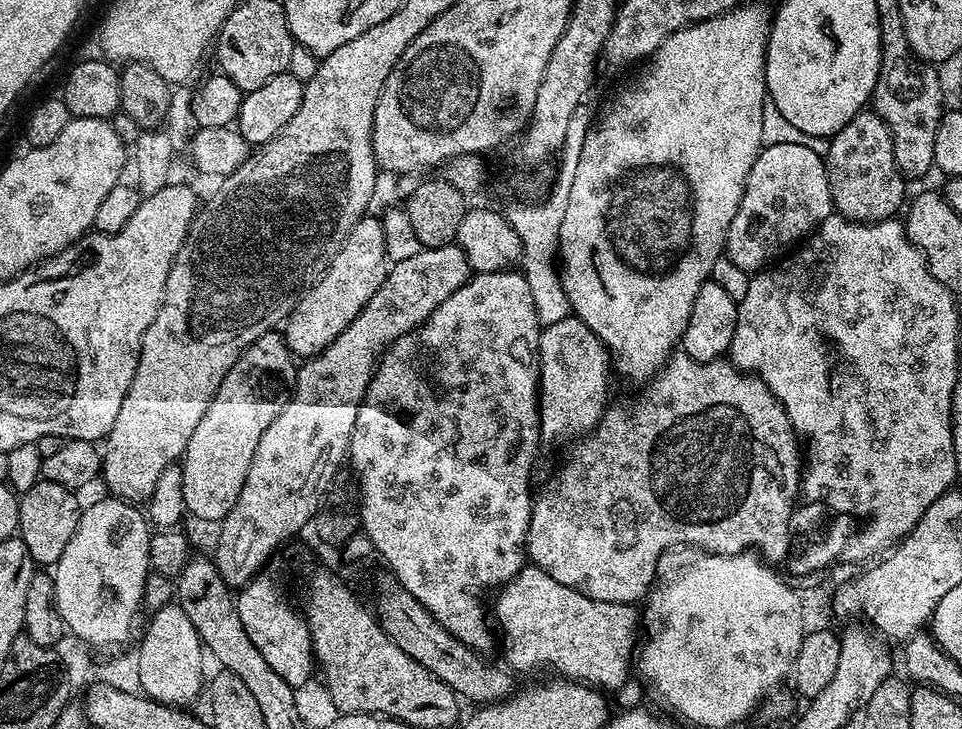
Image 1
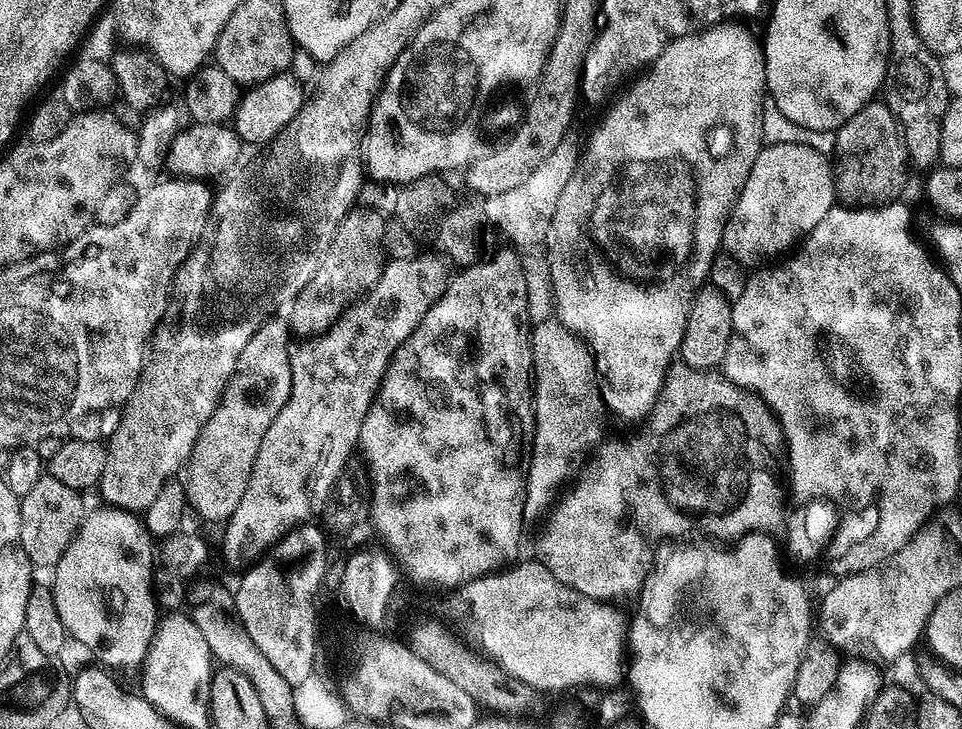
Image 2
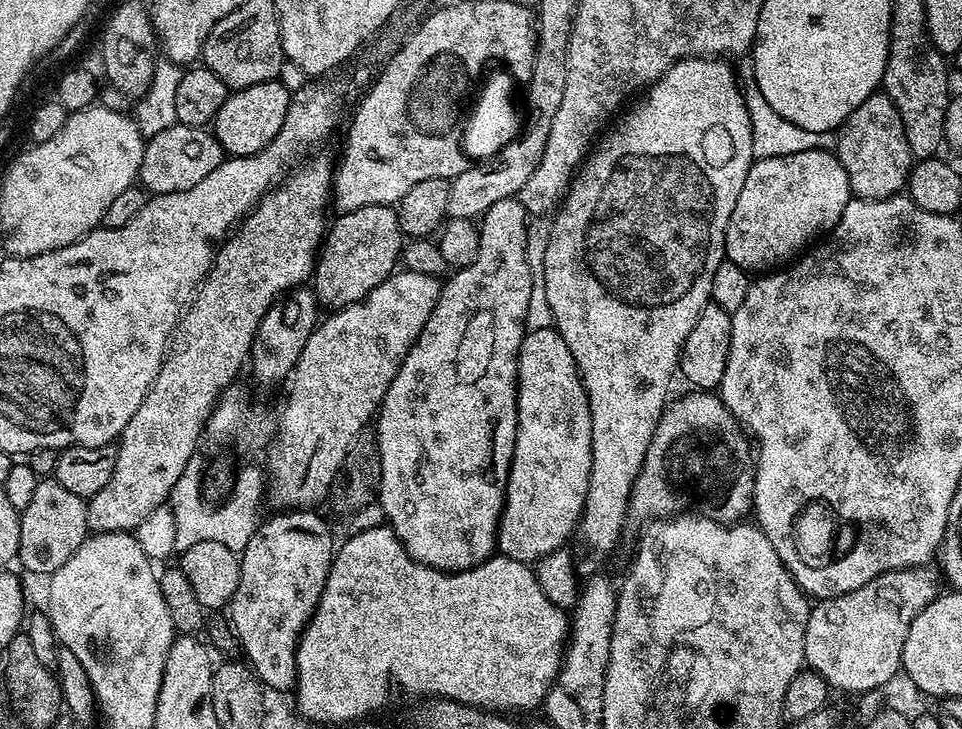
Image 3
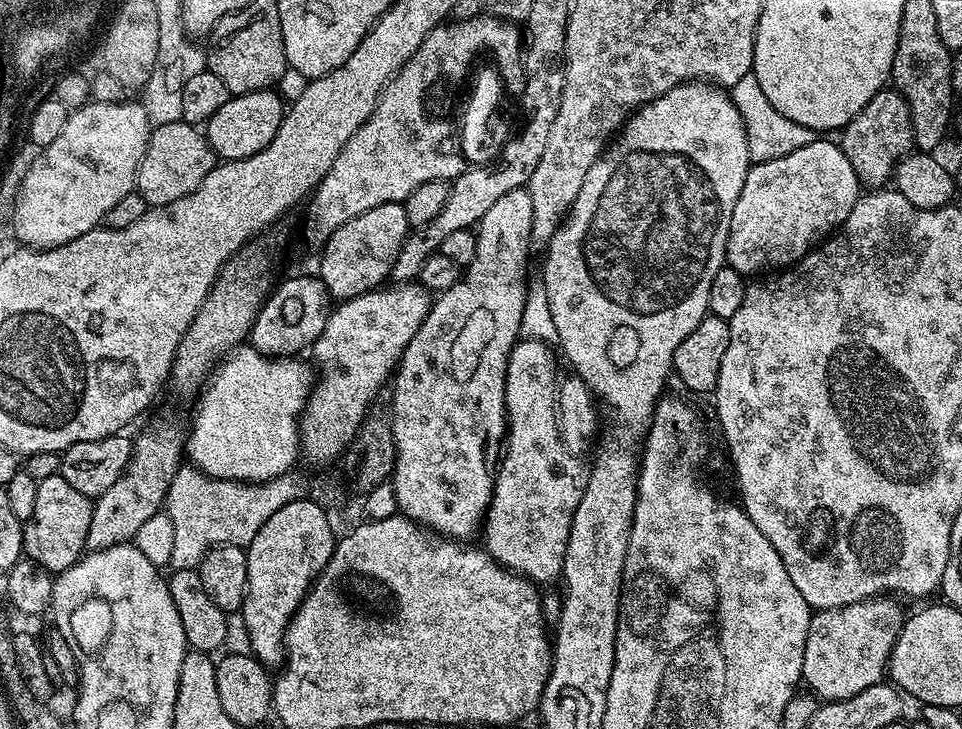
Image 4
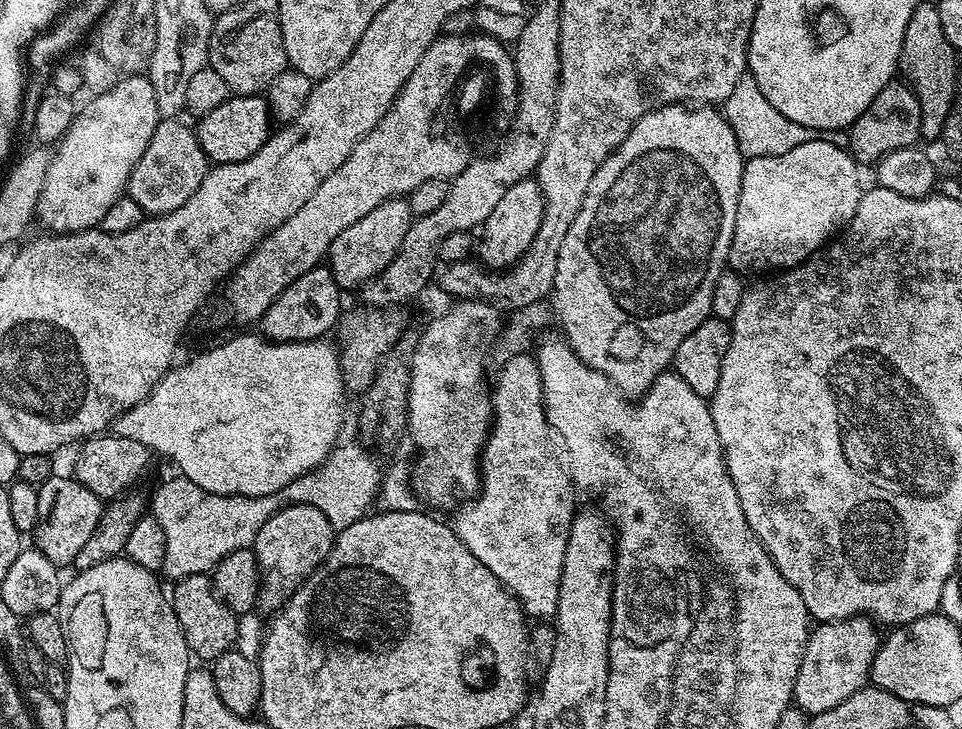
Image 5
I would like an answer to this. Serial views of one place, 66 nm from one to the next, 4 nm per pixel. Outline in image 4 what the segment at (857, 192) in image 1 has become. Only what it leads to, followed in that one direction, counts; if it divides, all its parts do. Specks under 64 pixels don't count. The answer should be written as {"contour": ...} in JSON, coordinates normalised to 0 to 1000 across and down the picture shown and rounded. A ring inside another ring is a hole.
{"contour":[[[930,119],[916,121],[892,156],[875,177],[871,187],[873,203],[884,217],[884,228],[888,228],[888,239],[895,254],[911,261],[928,246],[931,229],[950,203],[950,178],[946,162],[946,145],[942,134],[931,125]]]}

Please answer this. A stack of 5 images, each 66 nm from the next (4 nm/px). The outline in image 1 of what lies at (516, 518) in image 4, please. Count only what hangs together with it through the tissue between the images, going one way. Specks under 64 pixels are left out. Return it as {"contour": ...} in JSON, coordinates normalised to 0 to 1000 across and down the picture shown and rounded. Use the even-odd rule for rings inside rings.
{"contour":[[[593,431],[584,442],[564,446],[559,492],[562,605],[567,610],[594,610],[621,587],[633,558],[634,484],[604,439]]]}

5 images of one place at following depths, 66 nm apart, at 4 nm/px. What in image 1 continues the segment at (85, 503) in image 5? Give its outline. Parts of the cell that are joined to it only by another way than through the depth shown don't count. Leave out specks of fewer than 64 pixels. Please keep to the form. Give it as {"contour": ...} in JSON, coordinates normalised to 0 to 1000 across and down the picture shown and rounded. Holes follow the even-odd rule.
{"contour":[[[44,656],[20,682],[19,734],[23,743],[27,743],[34,775],[56,776],[60,765],[64,765],[64,754],[69,754],[73,738],[77,738],[77,727],[81,727],[85,690],[79,680],[82,679],[76,671]]]}

